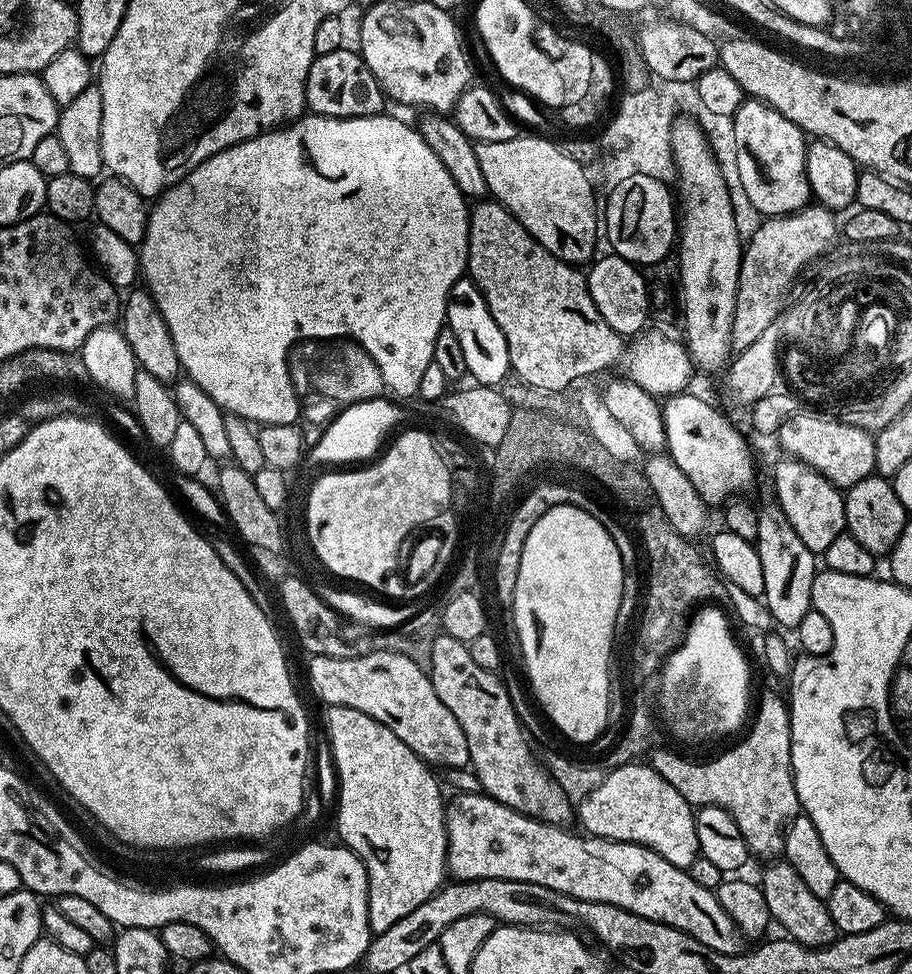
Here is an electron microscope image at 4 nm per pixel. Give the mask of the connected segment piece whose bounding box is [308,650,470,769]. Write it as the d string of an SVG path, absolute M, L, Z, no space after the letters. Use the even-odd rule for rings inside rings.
M368 650L352 658L313 655L308 661L308 684L324 706L353 708L370 714L370 718L398 734L398 738L429 766L437 769L469 767L470 746L466 746L466 734L462 734L458 718L454 718L454 714L442 706L442 698L434 694L431 675L414 666L410 658Z

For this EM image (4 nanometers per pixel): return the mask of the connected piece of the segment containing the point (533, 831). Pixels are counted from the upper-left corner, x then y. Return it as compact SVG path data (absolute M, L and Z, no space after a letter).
M476 792L458 797L446 808L448 872L455 879L510 878L534 882L579 900L622 906L630 914L674 926L690 934L690 938L698 938L702 946L718 950L718 954L737 956L745 951L746 937L730 914L722 910L715 891L698 886L685 869L666 862L654 850L579 831L567 832L567 827L547 824Z

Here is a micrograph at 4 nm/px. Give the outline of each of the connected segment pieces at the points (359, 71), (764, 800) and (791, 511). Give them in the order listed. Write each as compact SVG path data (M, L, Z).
M345 46L334 54L322 54L313 60L306 78L306 104L317 116L334 118L362 118L378 116L385 111L386 97L380 84L370 74L370 66L360 57L359 51Z
M768 696L756 712L752 733L741 744L721 754L717 760L695 764L668 748L660 748L650 756L652 769L686 802L693 806L713 804L725 808L738 822L742 838L749 853L776 858L784 851L784 839L794 817L801 815L800 799L792 777L792 753L794 751L794 725L789 705L780 696Z
M780 458L772 472L772 484L776 487L775 503L790 518L798 538L806 542L811 552L823 554L826 546L834 542L846 530L844 522L844 492L830 483L818 470L806 466L806 462L791 458Z

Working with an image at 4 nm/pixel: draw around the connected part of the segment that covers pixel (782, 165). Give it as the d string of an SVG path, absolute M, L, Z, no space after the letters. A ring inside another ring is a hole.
M745 99L744 105L731 117L732 140L736 143L736 176L740 179L740 188L748 199L752 208L757 208L761 217L788 216L800 208L807 208L810 204L812 191L806 178L806 154L808 144L806 133L790 118L778 114L770 105L763 104L760 100Z

